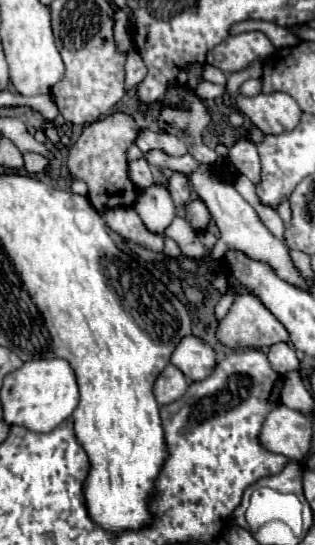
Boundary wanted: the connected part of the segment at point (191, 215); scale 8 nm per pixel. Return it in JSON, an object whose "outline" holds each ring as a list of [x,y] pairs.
{"outline":[[[196,200],[196,202],[186,204],[186,218],[188,218],[188,222],[190,222],[190,226],[192,226],[194,230],[206,228],[206,224],[210,222],[208,208],[204,206],[202,200]]]}

